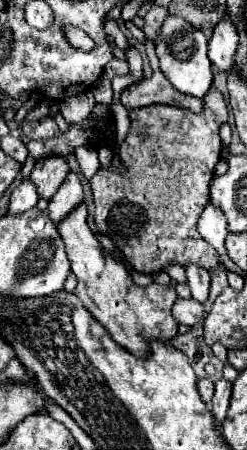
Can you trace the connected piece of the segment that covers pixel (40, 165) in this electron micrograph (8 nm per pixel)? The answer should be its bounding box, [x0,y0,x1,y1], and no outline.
[31,156,69,200]

